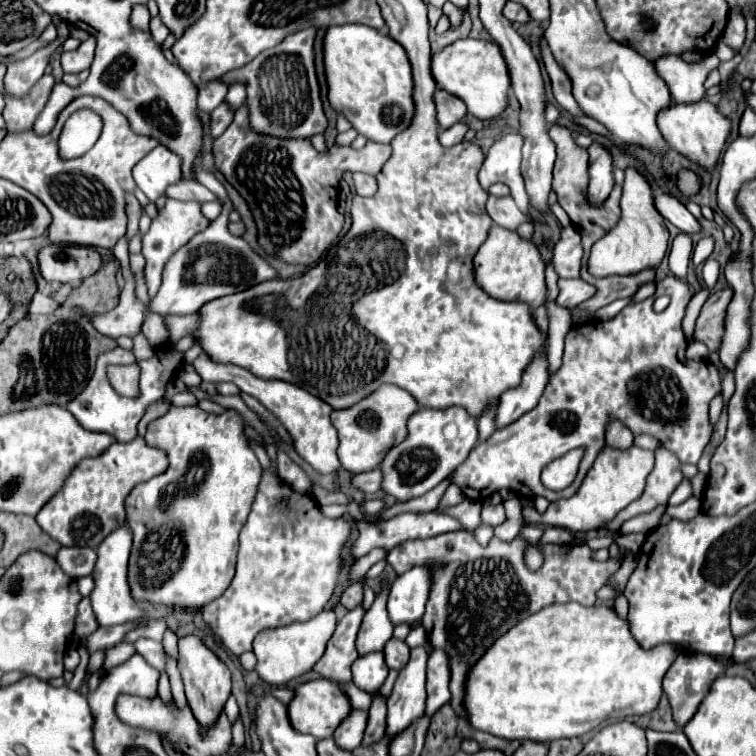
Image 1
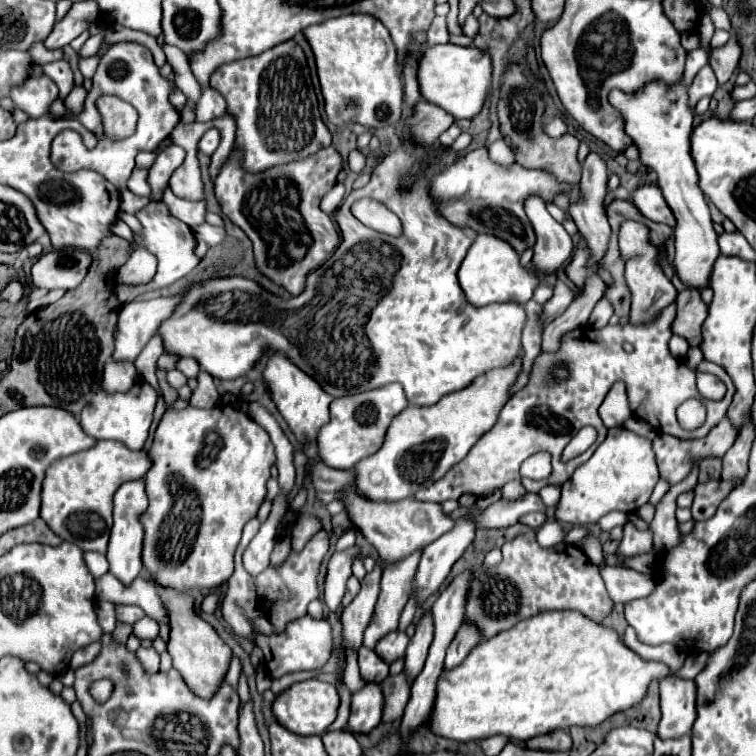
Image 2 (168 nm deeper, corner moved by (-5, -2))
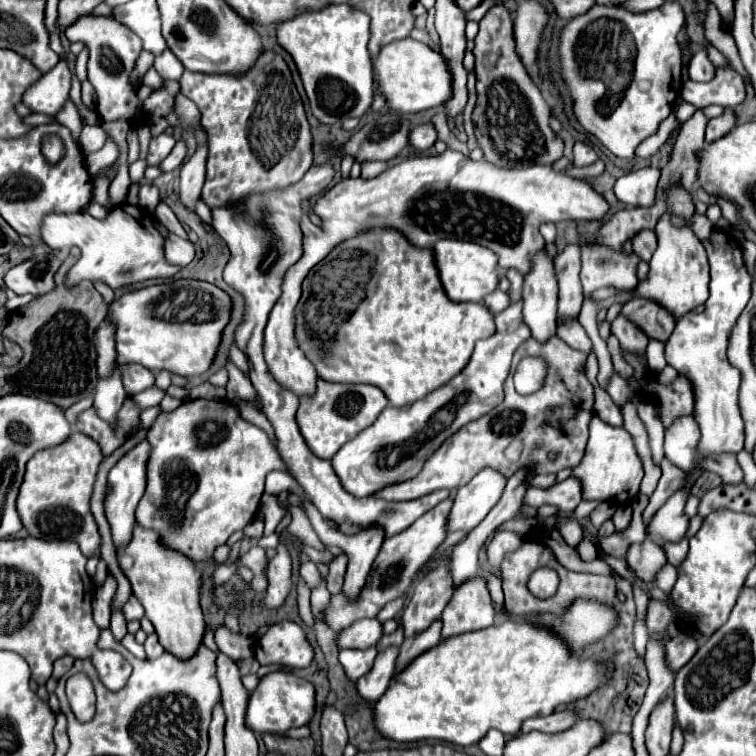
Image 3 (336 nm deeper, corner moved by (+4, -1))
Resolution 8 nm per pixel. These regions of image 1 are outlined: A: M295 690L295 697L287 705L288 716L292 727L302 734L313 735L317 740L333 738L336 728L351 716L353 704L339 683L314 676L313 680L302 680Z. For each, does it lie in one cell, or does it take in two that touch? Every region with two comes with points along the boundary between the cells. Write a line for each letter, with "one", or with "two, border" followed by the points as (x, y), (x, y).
A: one

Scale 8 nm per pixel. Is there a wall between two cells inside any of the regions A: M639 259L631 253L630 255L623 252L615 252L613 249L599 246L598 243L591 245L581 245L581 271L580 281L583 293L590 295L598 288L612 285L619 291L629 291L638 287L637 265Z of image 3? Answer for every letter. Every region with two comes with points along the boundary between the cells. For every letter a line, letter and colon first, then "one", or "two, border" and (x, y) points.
A: one

